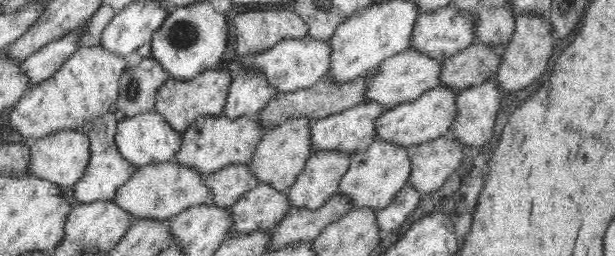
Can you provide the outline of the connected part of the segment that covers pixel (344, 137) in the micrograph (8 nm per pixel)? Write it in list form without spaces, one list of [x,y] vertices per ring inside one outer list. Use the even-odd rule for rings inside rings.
[[[363,101],[341,113],[313,121],[310,127],[310,149],[313,153],[318,153],[320,150],[339,150],[351,155],[367,149],[377,139],[374,123],[385,111],[387,111],[386,106],[380,103]]]

